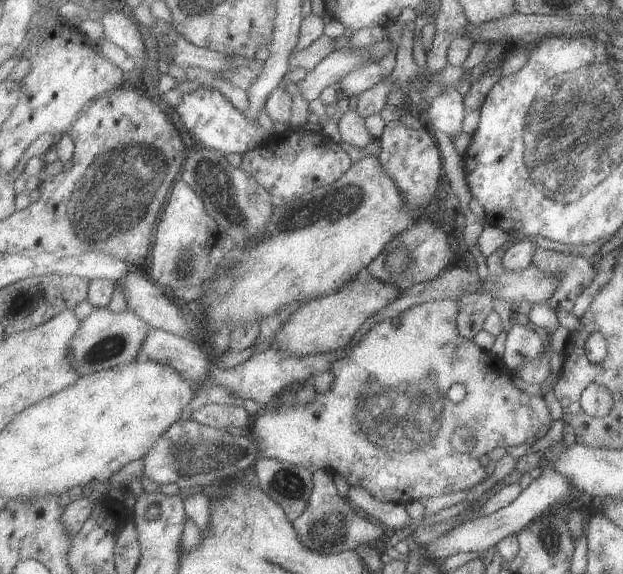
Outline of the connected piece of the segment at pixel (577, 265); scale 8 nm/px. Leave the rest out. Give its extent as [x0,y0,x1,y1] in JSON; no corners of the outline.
[533,246,603,313]

